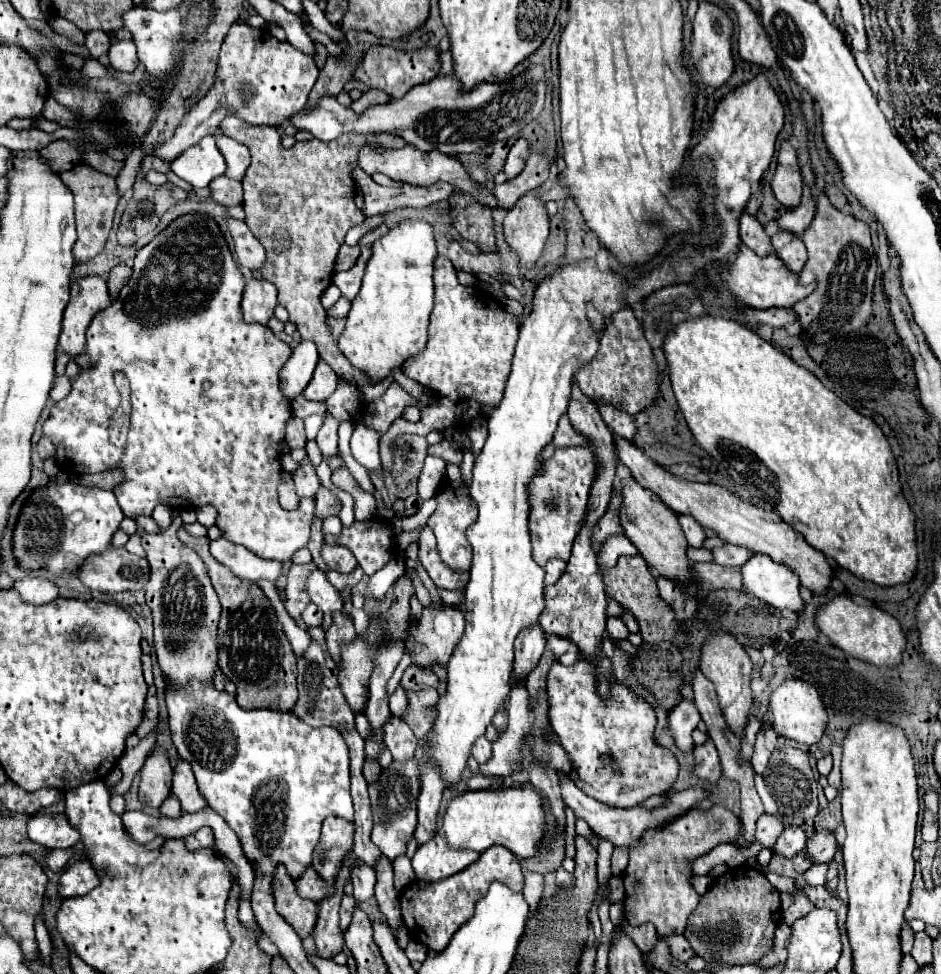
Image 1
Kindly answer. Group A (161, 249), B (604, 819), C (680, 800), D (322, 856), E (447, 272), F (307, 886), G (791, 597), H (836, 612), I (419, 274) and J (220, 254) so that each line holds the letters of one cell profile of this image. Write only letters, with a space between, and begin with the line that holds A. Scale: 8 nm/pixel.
A J
B C
D
E
F
G
H
I

